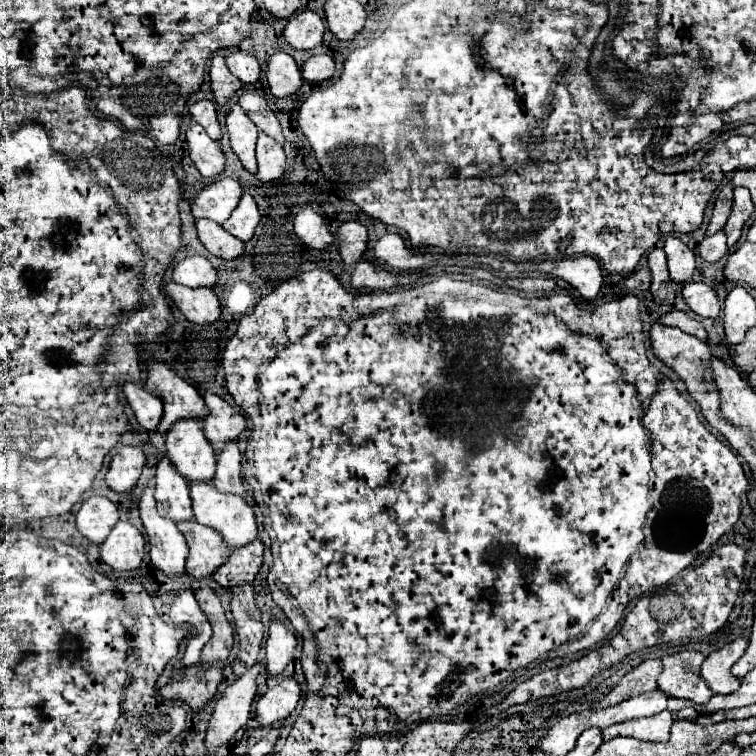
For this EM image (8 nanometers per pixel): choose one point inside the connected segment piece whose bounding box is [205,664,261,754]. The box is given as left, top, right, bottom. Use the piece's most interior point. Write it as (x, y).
(232, 710)

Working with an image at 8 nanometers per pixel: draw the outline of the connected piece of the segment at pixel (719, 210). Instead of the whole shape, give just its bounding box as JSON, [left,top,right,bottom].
[707,184,733,234]

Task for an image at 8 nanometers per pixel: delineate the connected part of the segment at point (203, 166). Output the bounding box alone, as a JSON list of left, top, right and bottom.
[187,124,225,178]

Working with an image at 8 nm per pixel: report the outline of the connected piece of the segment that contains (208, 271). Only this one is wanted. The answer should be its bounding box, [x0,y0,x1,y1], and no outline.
[173,256,217,288]

